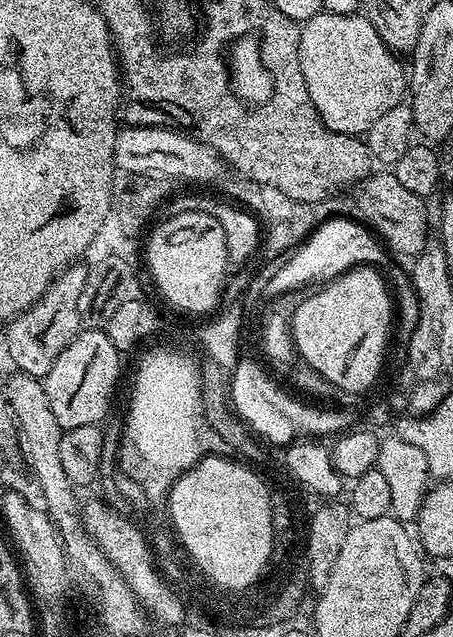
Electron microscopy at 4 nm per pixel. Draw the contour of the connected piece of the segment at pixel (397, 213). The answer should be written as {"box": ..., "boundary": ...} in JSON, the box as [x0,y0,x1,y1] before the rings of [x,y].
{"box":[356,173,431,256],"boundary":[[[370,173],[366,175],[356,191],[357,211],[362,216],[357,215],[380,236],[384,246],[392,254],[394,251],[397,255],[418,256],[431,235],[427,213],[425,212],[426,200],[420,195],[403,189],[402,183],[391,173],[385,173],[385,175]]]}

